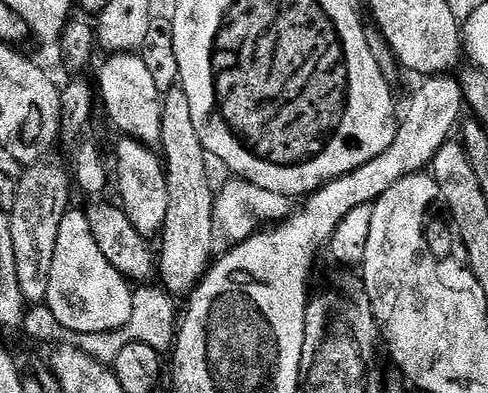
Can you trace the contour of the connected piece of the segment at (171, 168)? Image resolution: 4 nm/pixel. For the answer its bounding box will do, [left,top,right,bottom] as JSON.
[157,88,215,296]

